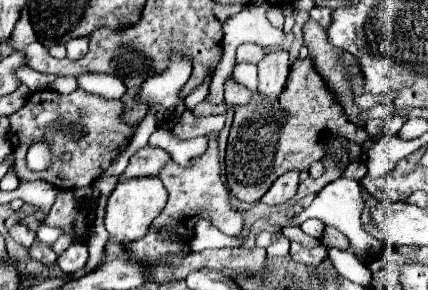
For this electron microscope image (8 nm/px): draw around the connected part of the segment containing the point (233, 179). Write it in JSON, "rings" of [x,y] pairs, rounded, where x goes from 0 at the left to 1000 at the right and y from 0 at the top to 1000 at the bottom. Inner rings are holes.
{"rings":[[[727,200],[689,207],[666,317],[643,352],[596,317],[582,366],[549,366],[549,414],[526,531],[526,607],[540,676],[591,703],[657,600],[685,579],[722,586],[731,559],[750,555],[764,531],[764,503],[750,497],[745,462],[769,448],[806,476],[834,469],[834,434],[806,407],[797,366],[755,290],[755,269],[731,241]]]}

